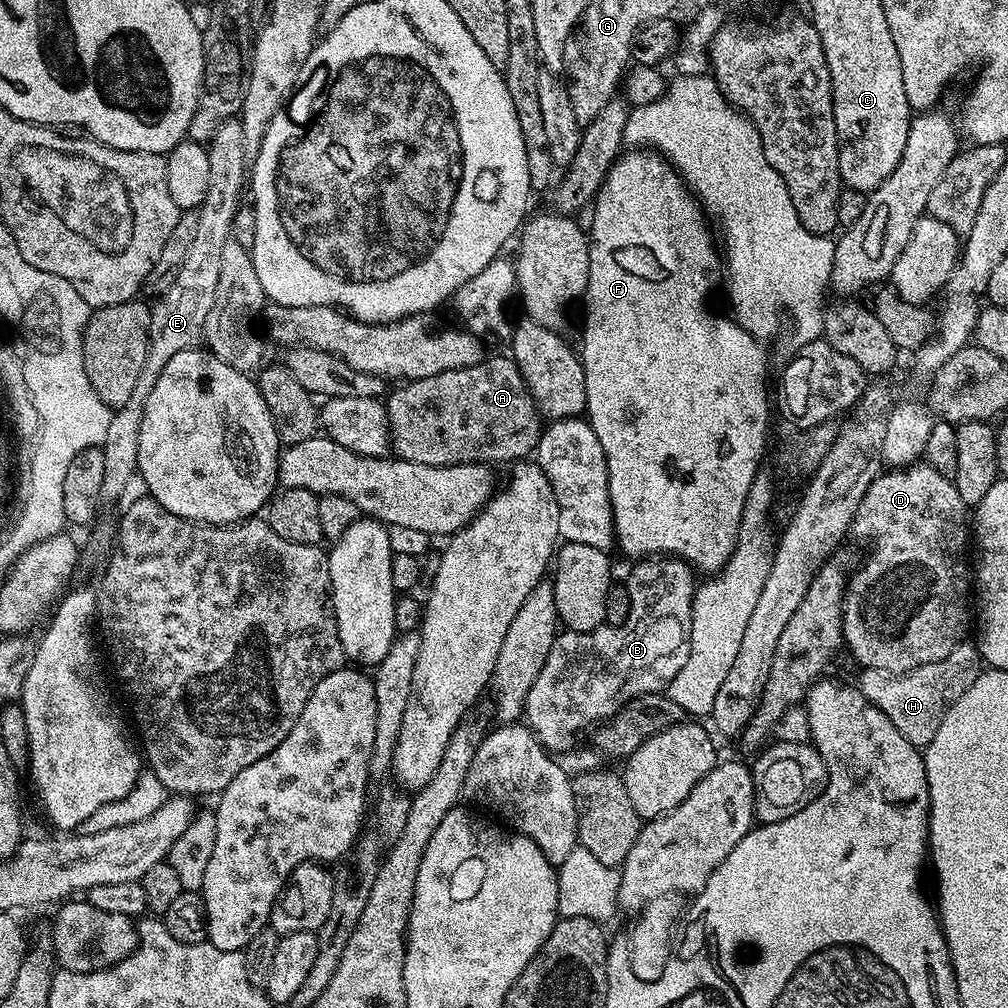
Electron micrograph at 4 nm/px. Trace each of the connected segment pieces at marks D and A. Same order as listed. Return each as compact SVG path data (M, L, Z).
M917 462L915 464L908 465L907 468L903 470L884 470L881 471L880 475L877 476L876 480L869 486L869 489L866 490L865 497L862 498L861 505L858 506L856 517L854 517L853 522L851 524L850 529L851 535L856 535L860 540L869 540L872 543L872 549L868 552L868 557L864 560L864 565L857 567L855 571L851 573L849 582L848 582L848 589L844 591L844 639L843 643L846 645L846 652L848 648L848 652L850 655L853 656L854 659L860 663L860 666L864 668L877 668L879 672L890 672L893 674L903 674L906 672L912 672L918 666L926 666L930 662L938 662L942 658L946 658L946 654L950 654L950 650L954 650L958 647L959 644L965 643L966 637L964 636L967 634L969 635L970 632L970 625L973 623L974 616L973 613L970 611L968 612L968 600L970 604L970 596L964 593L964 587L969 587L970 584L970 560L964 557L964 551L969 551L970 548L970 512L969 509L965 506L962 502L962 498L958 498L958 490L956 489L955 483L949 477L943 476L942 474L938 474L938 470L934 470L929 464L926 462Z
M489 355L480 364L466 366L464 369L446 370L445 373L421 380L410 380L398 387L402 388L396 388L393 392L391 389L387 393L386 411L390 448L401 460L435 468L455 464L508 466L535 453L542 431L542 417L511 355Z

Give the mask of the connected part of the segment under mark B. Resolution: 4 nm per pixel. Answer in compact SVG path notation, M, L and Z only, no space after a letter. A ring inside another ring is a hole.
M662 556L640 558L626 579L630 614L626 622L601 626L593 632L561 631L546 666L542 666L530 694L526 694L523 719L549 753L577 747L583 728L612 719L625 704L640 696L663 693L686 666L690 654L692 599L697 577L685 560Z

